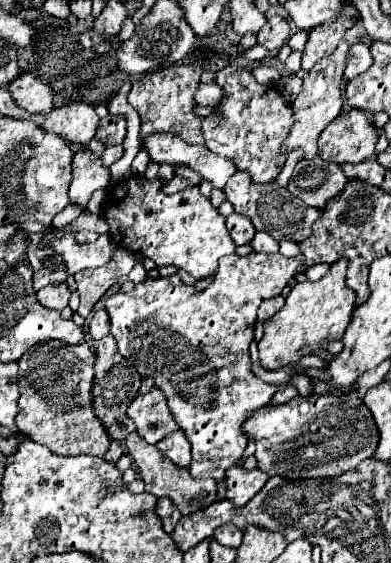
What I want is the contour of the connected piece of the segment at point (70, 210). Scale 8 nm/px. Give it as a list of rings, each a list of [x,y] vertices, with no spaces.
[[[69,203],[69,205],[53,219],[53,227],[57,227],[57,225],[69,225],[69,223],[75,221],[81,213],[83,213],[81,207],[77,207],[75,203]]]

